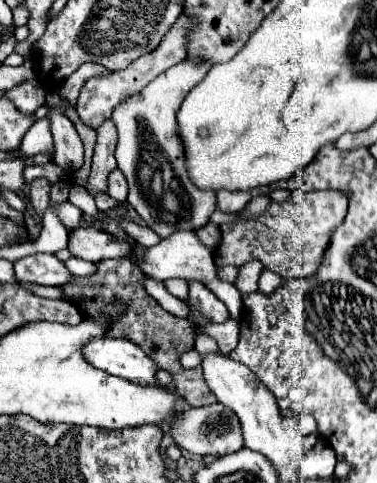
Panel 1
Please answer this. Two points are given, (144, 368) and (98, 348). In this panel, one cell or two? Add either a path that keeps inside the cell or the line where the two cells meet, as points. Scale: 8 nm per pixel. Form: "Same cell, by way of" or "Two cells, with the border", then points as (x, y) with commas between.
Same cell, by way of (121, 358)

